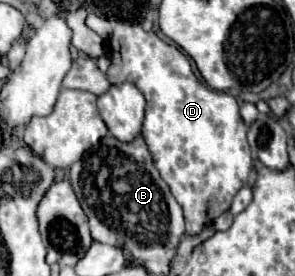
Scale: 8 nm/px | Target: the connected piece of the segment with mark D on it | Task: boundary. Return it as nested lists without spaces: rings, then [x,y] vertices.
[[[118,23],[108,37],[108,57],[110,67],[106,77],[112,85],[132,83],[140,89],[146,99],[146,119],[142,127],[142,137],[150,149],[154,167],[160,171],[162,179],[168,183],[176,201],[184,211],[186,235],[198,235],[208,223],[230,209],[232,197],[240,187],[248,183],[252,171],[250,145],[246,141],[248,125],[242,121],[238,103],[230,93],[214,91],[200,83],[194,75],[188,57],[174,45],[162,41],[154,31],[144,31],[134,23]]]

